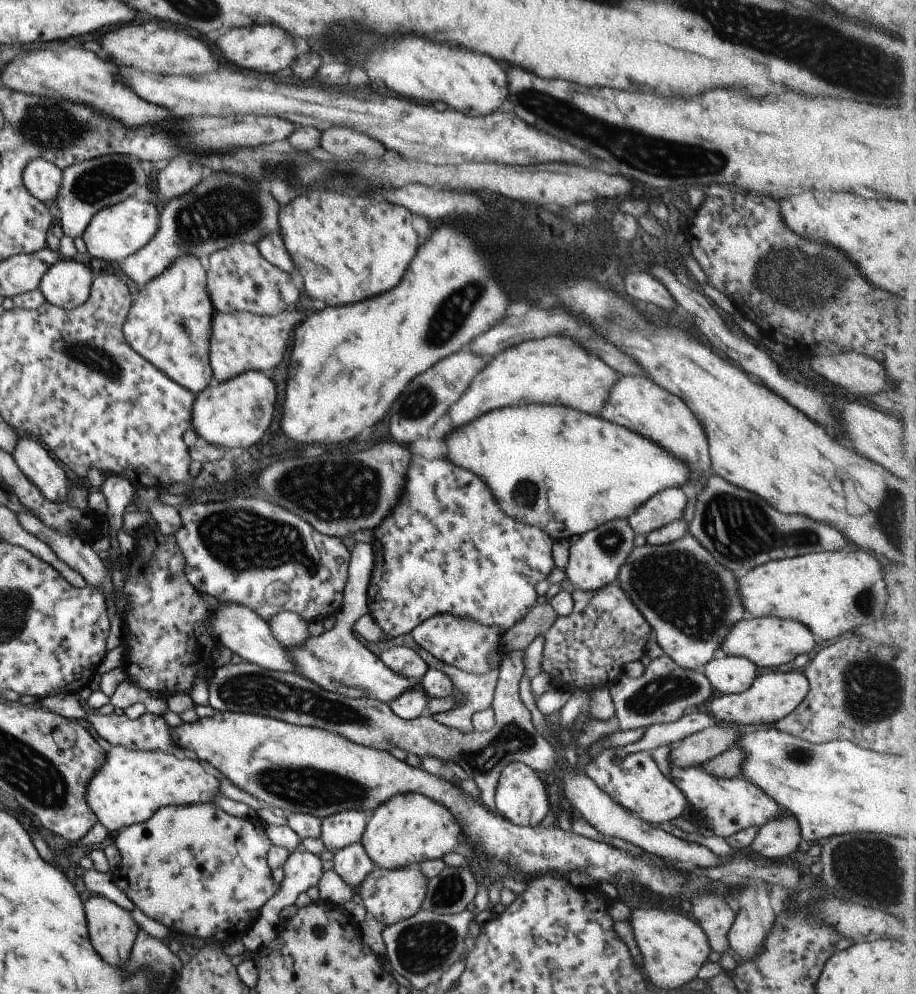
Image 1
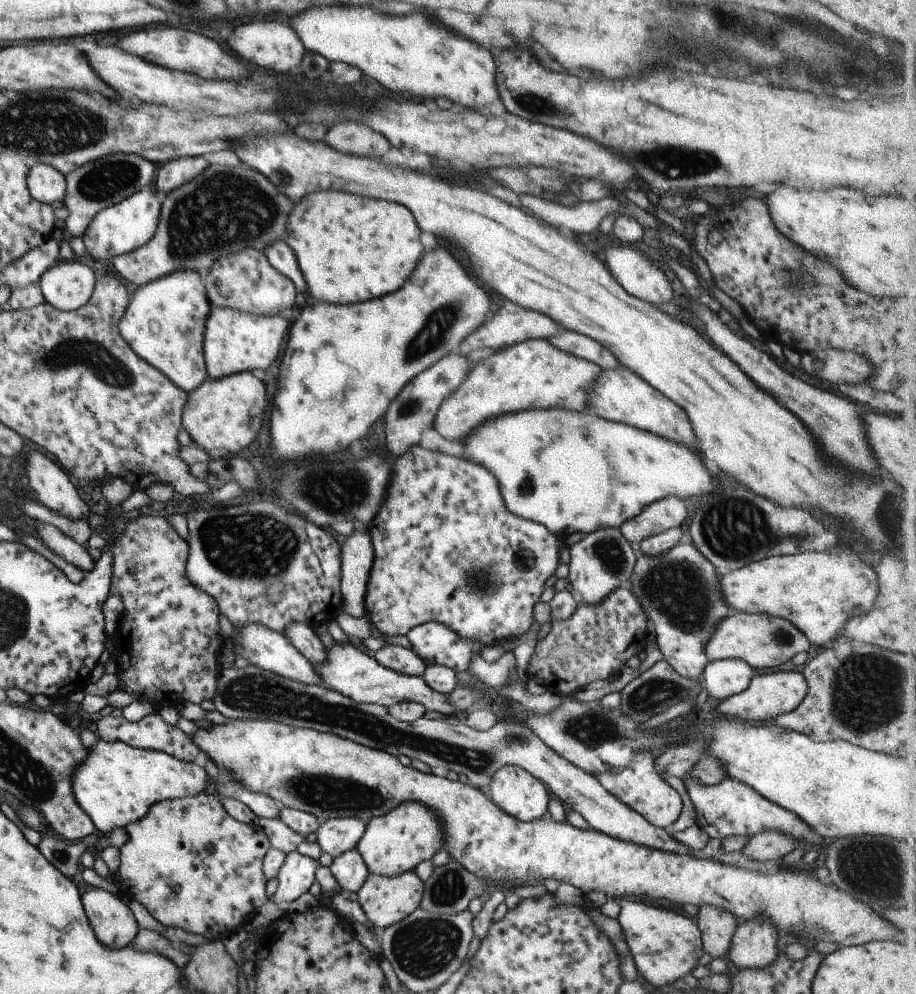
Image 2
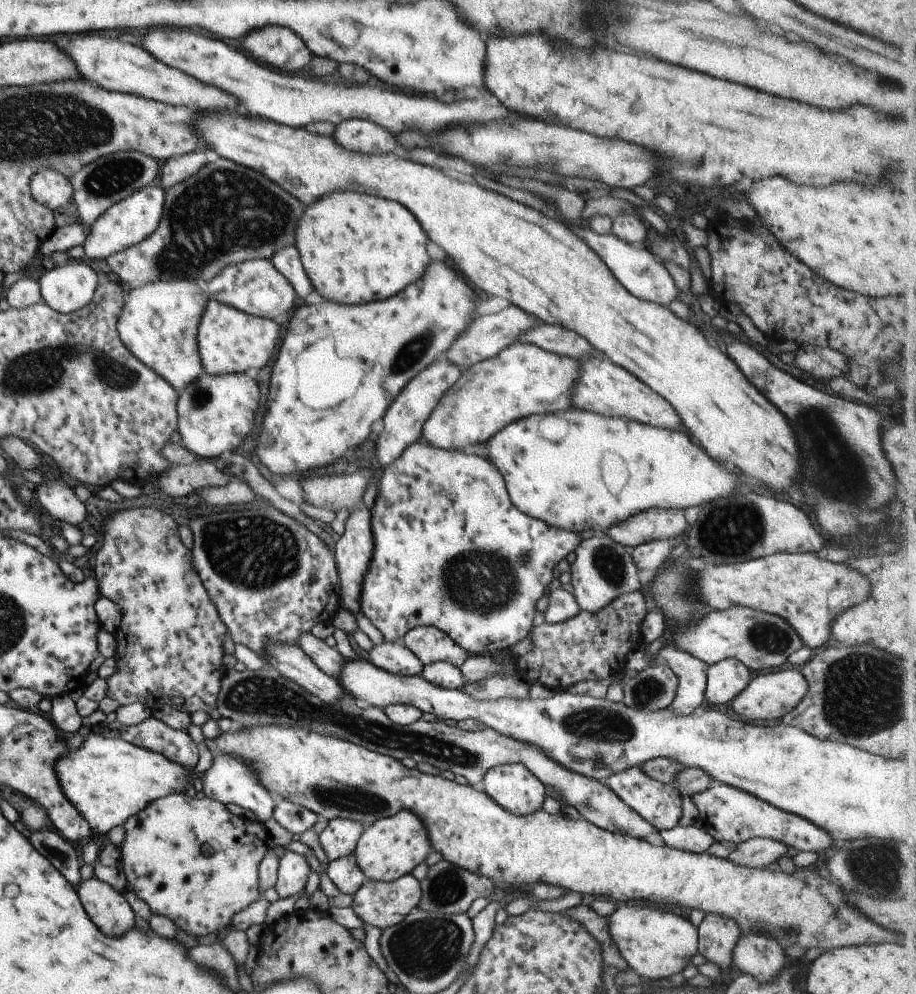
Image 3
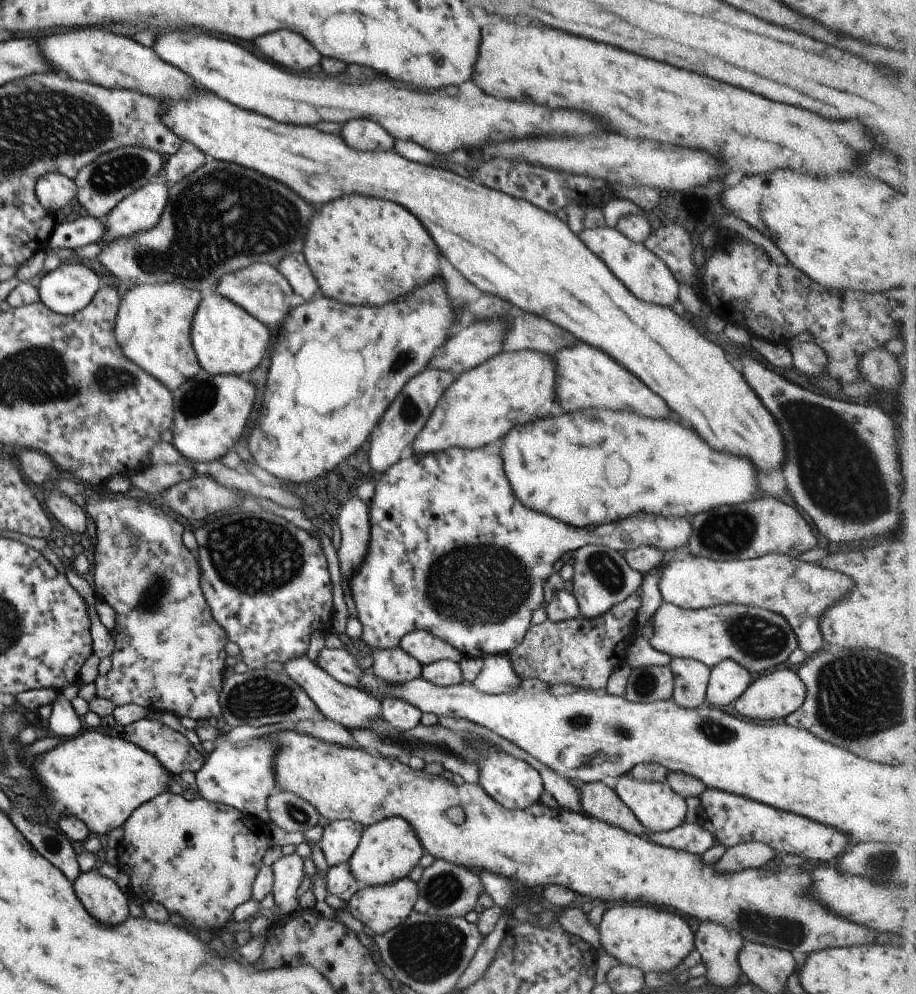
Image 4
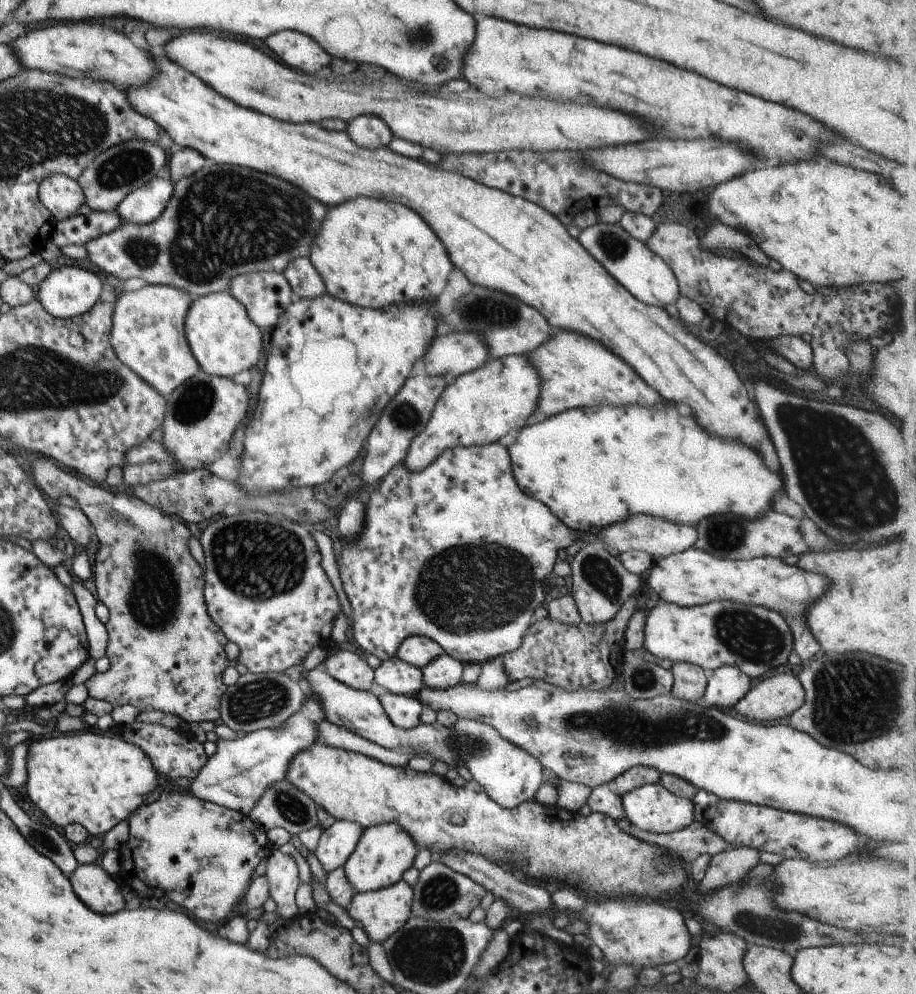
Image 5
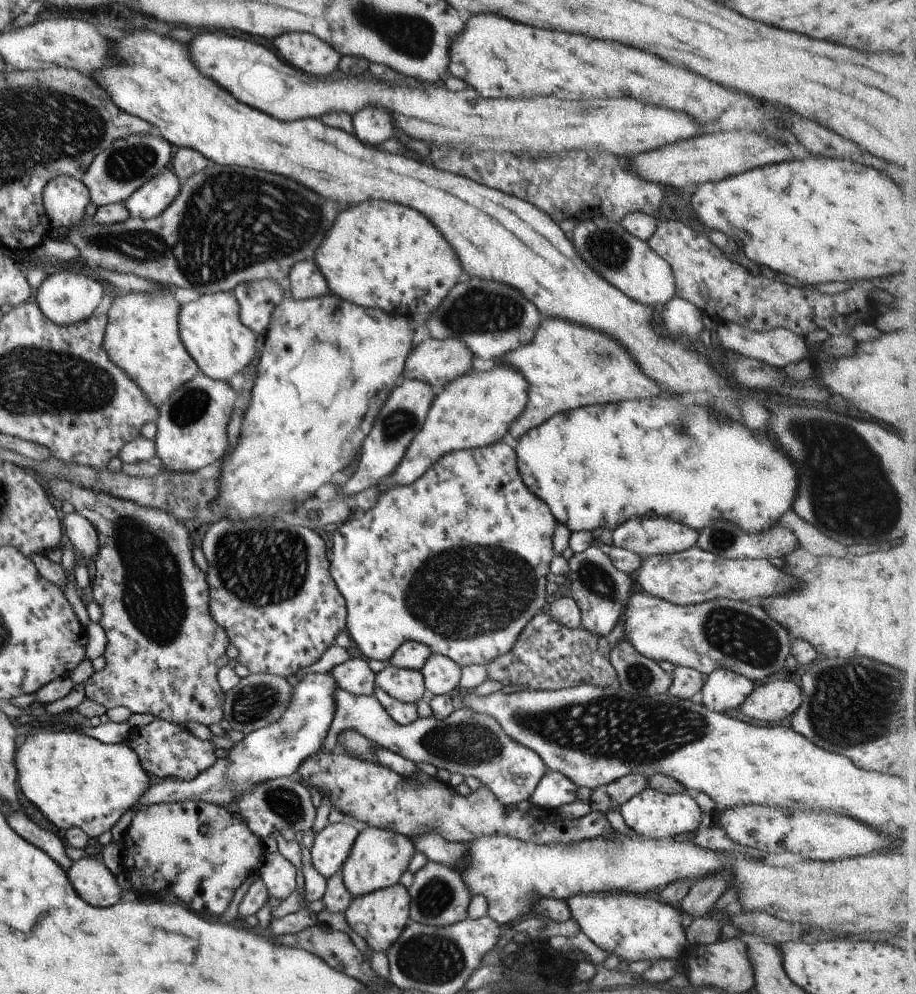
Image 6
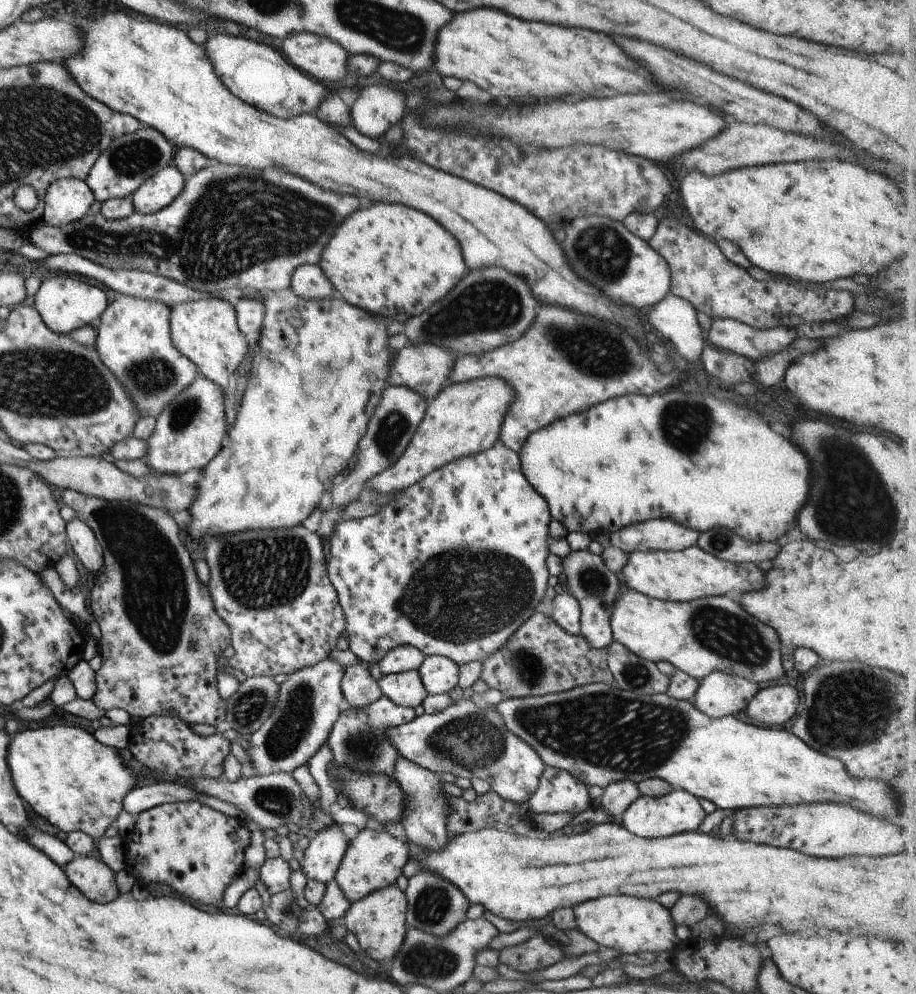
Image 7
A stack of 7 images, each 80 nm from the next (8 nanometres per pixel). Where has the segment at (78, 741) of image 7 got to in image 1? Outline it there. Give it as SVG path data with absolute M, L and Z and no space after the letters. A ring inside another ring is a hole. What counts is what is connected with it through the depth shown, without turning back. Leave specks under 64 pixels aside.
M112 746L106 752L104 766L89 781L86 786L86 801L89 808L95 813L98 822L100 822L108 832L119 830L137 823L145 822L158 808L169 805L196 805L201 803L214 802L217 796L219 781L205 772L203 764L195 758L184 755L175 756L175 754L166 753L161 750L149 751L126 749L122 746Z

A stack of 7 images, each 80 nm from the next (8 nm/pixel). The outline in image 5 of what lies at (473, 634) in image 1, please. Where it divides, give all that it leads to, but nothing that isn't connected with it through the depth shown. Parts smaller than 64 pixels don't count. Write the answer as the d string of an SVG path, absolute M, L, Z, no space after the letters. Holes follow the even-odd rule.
M419 635L406 636L396 650L396 656L402 661L419 668L441 655L445 652L434 640Z

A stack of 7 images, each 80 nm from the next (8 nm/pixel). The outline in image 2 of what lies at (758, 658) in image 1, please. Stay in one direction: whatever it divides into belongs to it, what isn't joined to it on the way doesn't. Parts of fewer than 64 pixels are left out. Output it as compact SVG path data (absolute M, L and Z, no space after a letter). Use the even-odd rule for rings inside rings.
M733 612L725 617L712 636L705 640L707 662L719 659L739 659L753 670L773 670L785 664L797 652L807 652L810 640L787 619L780 619L765 613Z

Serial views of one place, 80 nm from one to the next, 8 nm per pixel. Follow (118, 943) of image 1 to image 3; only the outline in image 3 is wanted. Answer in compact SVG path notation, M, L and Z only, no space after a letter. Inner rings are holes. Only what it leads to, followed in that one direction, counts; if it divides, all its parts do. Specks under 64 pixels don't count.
M94 876L79 883L77 896L81 906L101 934L107 938L119 938L133 928L134 913L111 885L98 881Z

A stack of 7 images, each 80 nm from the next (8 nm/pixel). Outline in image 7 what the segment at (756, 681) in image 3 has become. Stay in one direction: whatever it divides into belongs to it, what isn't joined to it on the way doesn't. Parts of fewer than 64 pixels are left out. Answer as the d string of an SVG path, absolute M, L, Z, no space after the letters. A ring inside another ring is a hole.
M773 683L766 688L759 688L745 705L744 712L763 727L781 726L798 712L797 704L799 696L793 686Z

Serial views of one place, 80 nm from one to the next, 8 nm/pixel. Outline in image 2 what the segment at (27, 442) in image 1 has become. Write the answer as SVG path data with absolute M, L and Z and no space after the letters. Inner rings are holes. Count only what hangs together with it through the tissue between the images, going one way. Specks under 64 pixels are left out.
M29 450L24 458L25 475L27 476L30 490L33 490L35 498L39 504L46 506L52 512L64 516L69 520L77 520L86 518L89 515L88 506L79 499L77 489L71 484L67 473L50 460L50 457L37 452L37 450Z

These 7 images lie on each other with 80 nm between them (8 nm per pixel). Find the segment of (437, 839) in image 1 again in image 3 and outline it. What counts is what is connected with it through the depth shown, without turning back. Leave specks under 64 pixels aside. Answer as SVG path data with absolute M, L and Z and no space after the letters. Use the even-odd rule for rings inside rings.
M401 809L393 816L379 818L364 827L352 855L367 879L389 882L409 874L417 864L424 862L431 851L432 846L424 822L409 809Z

